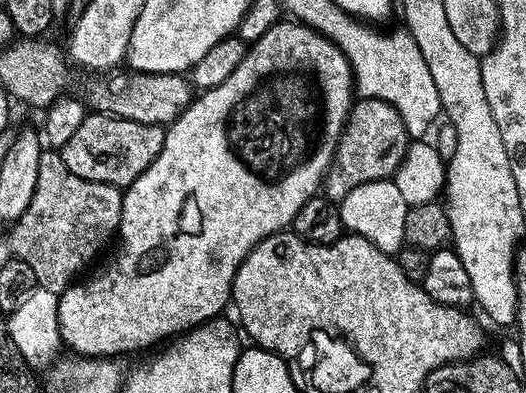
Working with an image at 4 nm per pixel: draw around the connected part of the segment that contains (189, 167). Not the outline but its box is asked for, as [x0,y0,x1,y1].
[57,20,355,358]

